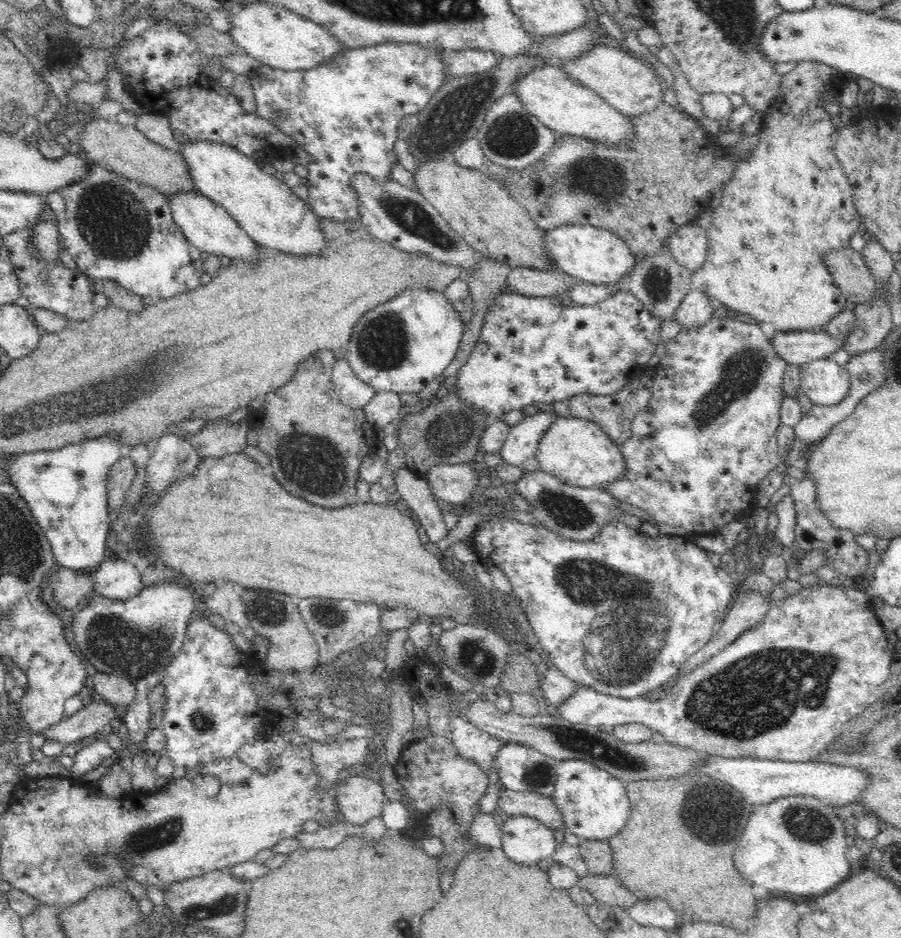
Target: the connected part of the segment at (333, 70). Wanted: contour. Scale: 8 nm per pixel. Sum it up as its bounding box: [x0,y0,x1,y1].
[250,42,448,221]

